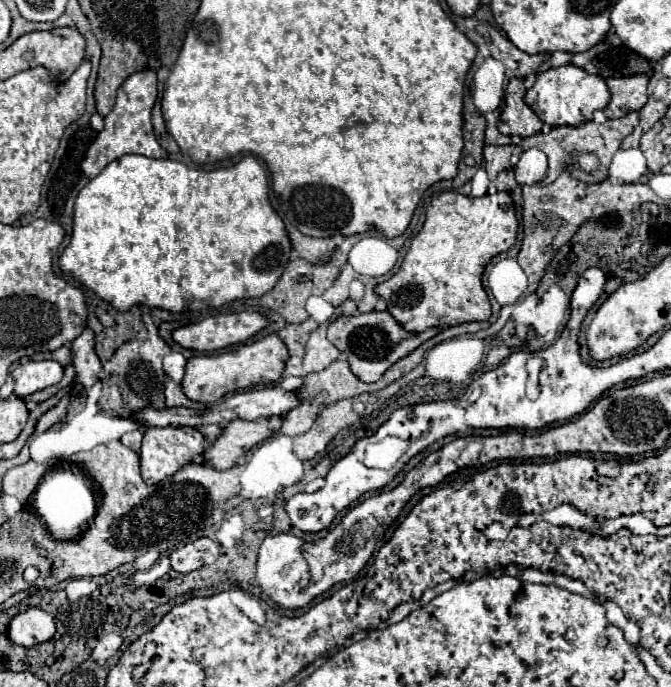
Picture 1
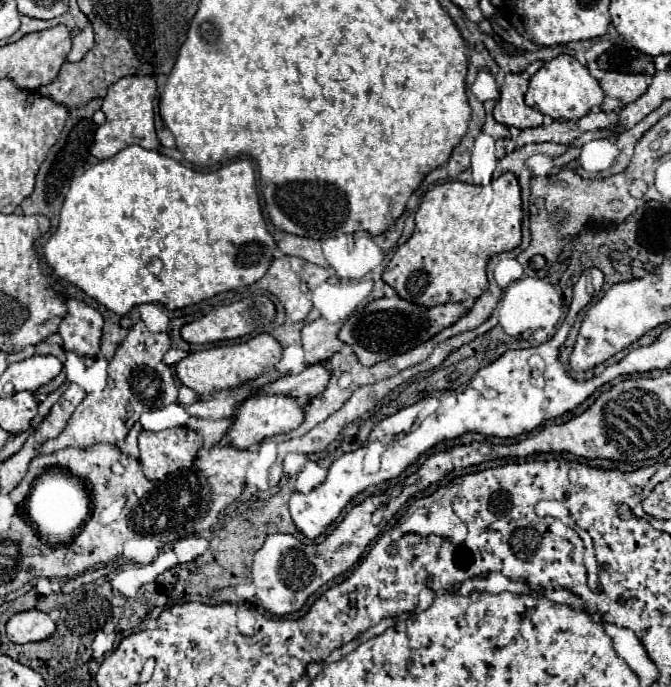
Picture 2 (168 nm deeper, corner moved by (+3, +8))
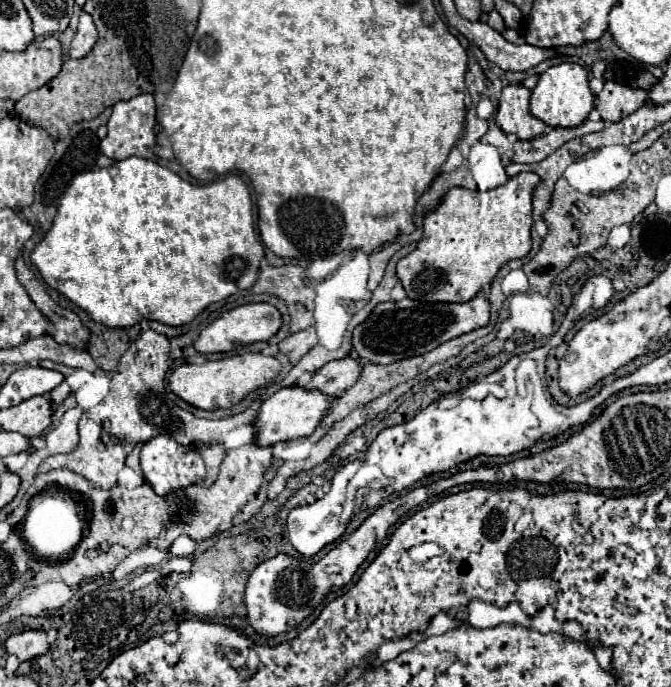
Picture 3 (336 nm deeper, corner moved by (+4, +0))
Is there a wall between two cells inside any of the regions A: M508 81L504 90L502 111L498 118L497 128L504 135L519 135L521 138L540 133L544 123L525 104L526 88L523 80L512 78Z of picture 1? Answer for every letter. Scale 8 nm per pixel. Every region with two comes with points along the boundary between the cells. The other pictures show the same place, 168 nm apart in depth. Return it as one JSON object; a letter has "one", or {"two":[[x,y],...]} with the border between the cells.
{"A":"one"}

